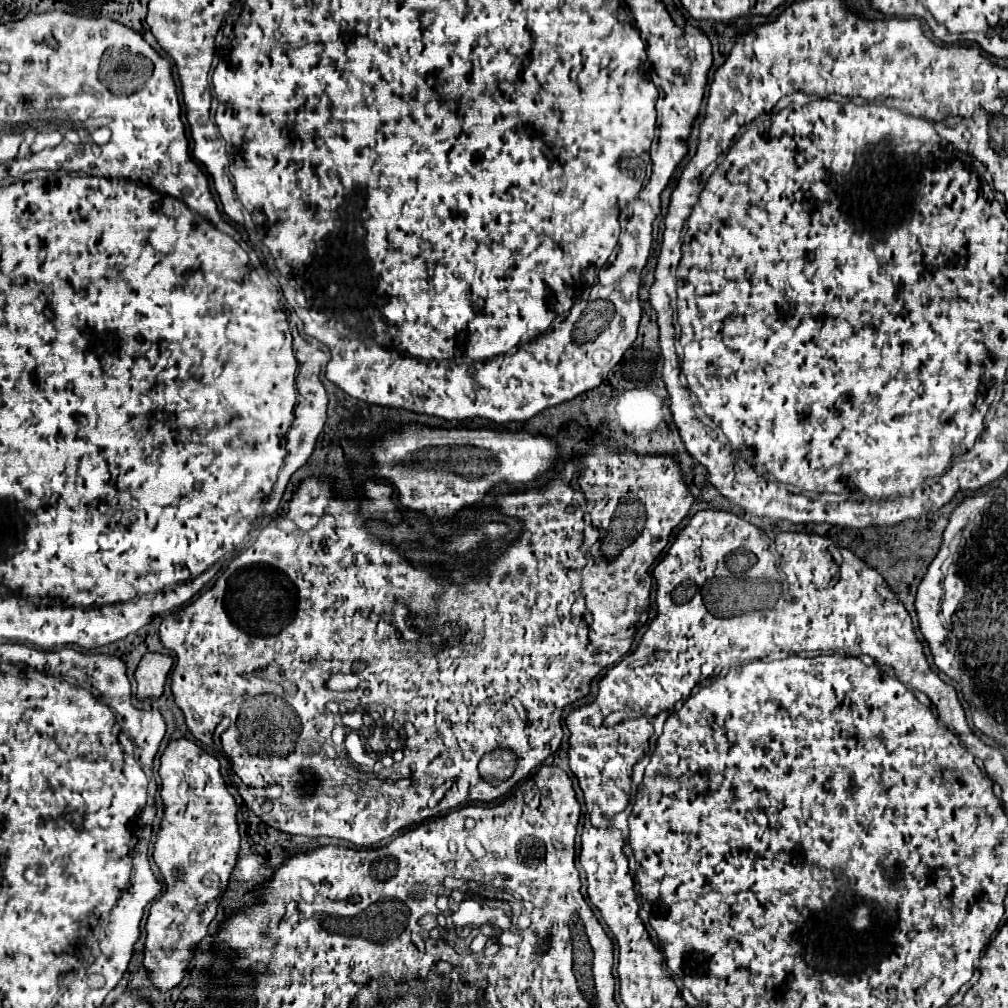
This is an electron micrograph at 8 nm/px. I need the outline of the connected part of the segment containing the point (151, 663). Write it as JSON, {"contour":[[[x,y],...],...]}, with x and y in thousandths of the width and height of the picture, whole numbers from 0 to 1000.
{"contour":[[[145,647],[133,667],[139,692],[157,692],[163,685],[167,665],[171,663],[171,653],[159,647]]]}

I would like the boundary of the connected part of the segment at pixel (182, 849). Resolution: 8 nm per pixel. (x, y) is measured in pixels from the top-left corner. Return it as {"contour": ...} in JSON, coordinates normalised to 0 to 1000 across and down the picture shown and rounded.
{"contour":[[[187,732],[169,734],[161,752],[159,752],[159,772],[161,772],[161,794],[163,794],[163,812],[153,837],[153,855],[161,865],[165,877],[163,887],[155,891],[149,899],[145,923],[145,940],[143,940],[143,958],[149,962],[153,978],[161,984],[177,978],[187,960],[194,937],[204,929],[206,917],[212,913],[218,889],[226,879],[226,871],[234,859],[238,843],[238,827],[234,815],[234,794],[228,788],[220,768],[216,752],[200,744]]]}

